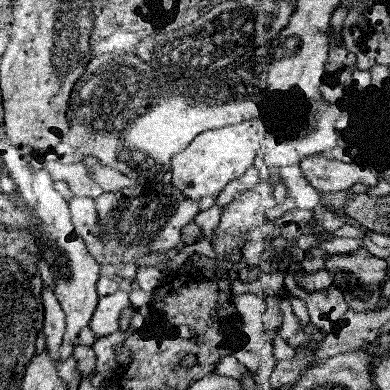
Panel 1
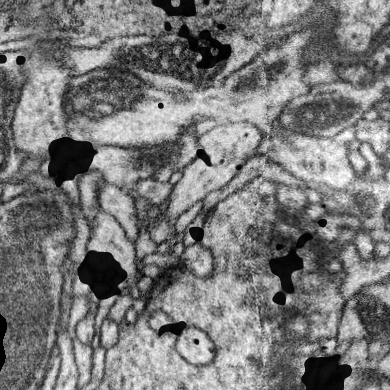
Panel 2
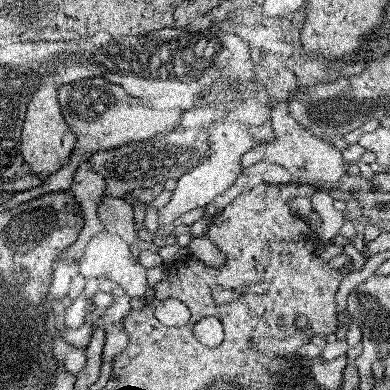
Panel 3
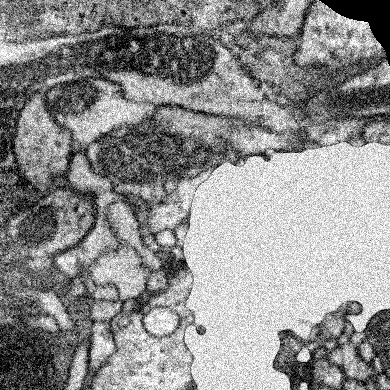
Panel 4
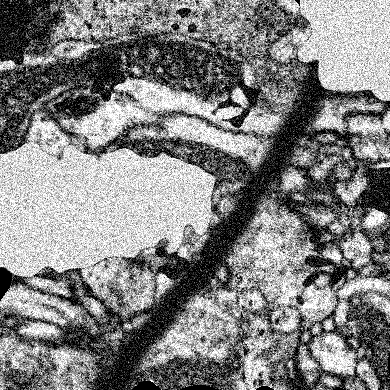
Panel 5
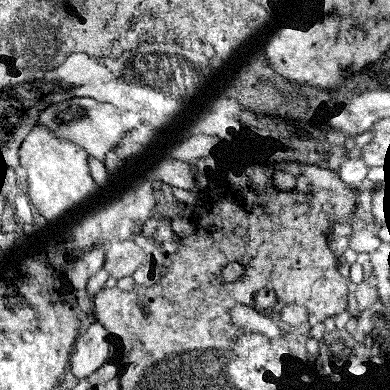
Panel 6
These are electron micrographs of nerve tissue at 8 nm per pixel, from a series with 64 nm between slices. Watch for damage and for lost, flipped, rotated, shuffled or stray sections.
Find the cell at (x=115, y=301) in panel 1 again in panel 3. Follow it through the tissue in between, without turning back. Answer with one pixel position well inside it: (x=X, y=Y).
(x=117, y=341)

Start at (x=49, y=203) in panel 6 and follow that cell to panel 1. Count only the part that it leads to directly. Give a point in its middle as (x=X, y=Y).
(x=49, y=48)

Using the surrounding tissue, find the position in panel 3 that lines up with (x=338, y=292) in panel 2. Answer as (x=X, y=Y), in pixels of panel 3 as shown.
(x=327, y=280)

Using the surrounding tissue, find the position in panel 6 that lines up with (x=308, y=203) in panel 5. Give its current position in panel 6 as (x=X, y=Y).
(x=318, y=200)

